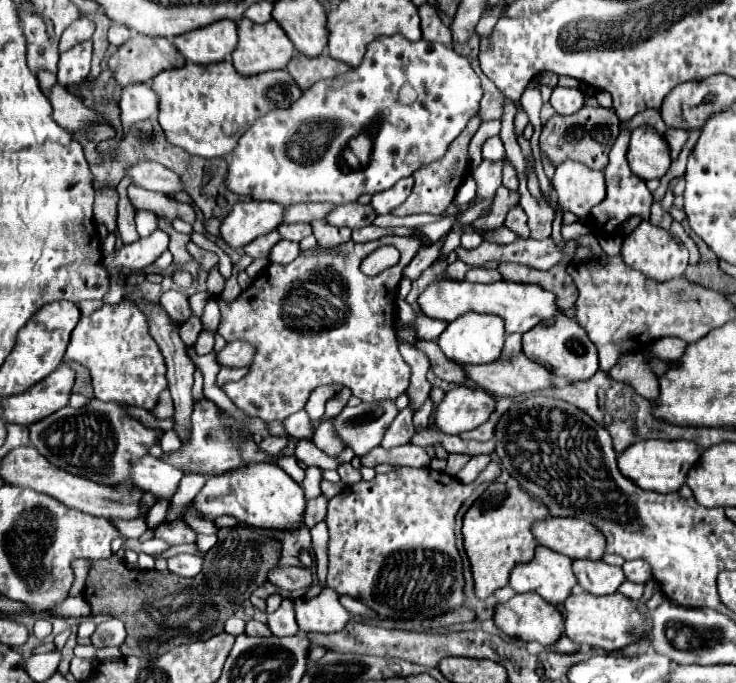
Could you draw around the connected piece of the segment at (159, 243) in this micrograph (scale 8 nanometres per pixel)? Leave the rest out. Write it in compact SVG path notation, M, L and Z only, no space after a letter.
M156 229L152 235L142 237L132 245L122 245L120 251L116 251L104 259L104 265L108 269L120 265L120 267L128 267L132 271L142 271L142 269L150 267L168 249L168 243L170 243L170 235L162 229Z

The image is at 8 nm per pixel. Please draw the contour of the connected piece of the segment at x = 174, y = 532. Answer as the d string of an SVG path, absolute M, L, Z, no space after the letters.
M176 519L172 523L160 523L154 529L154 537L166 541L168 545L180 545L180 543L194 543L198 533L190 529L188 523L184 523L182 519Z

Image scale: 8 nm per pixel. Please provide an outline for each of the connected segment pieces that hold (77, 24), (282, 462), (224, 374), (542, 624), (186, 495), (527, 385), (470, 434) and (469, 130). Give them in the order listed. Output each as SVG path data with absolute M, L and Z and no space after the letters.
M80 17L78 21L74 21L64 33L62 33L62 39L60 39L60 51L68 51L70 47L74 47L76 43L84 41L84 39L90 39L94 33L94 23L88 19L88 17Z
M295 456L280 457L277 460L277 464L297 483L301 483L303 481L305 473L304 470L298 465Z
M240 367L240 369L222 369L218 373L218 385L224 385L228 381L240 381L240 377L244 377L244 373L248 373L248 367Z
M528 593L528 595L514 595L506 603L498 603L494 607L494 625L510 637L522 639L526 643L538 641L540 645L548 647L562 635L564 621L562 621L562 615L556 607L548 605L542 597L536 597L536 593Z
M198 473L198 475L184 475L182 481L180 481L180 489L174 495L174 503L172 505L182 507L184 503L192 501L196 497L196 493L200 493L204 483L206 483L206 475L202 475L202 473Z
M524 353L514 355L510 361L500 357L486 365L464 365L464 371L472 381L498 397L520 397L552 387L550 371L530 361Z
M488 419L480 427L466 431L466 433L460 433L460 437L462 439L476 439L476 441L490 441L490 439L494 439L494 429L496 429L496 423Z
M472 117L466 125L466 129L452 141L452 145L448 147L446 155L438 161L432 161L428 165L422 165L412 177L414 177L414 189L410 193L410 197L404 201L404 205L396 207L392 211L392 215L412 215L412 213L432 213L432 215L440 215L454 199L458 185L464 181L462 177L468 175L468 163L466 163L466 149L468 143L472 139L472 135L476 133L476 129L480 127L480 117Z

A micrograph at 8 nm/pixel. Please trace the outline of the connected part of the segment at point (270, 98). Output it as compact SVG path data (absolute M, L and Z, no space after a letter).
M220 61L212 65L186 63L180 69L168 69L152 79L152 89L158 95L158 121L166 139L198 157L226 157L236 149L236 141L248 131L248 125L270 109L292 105L302 91L284 71L264 71L252 77L240 77L232 63Z

